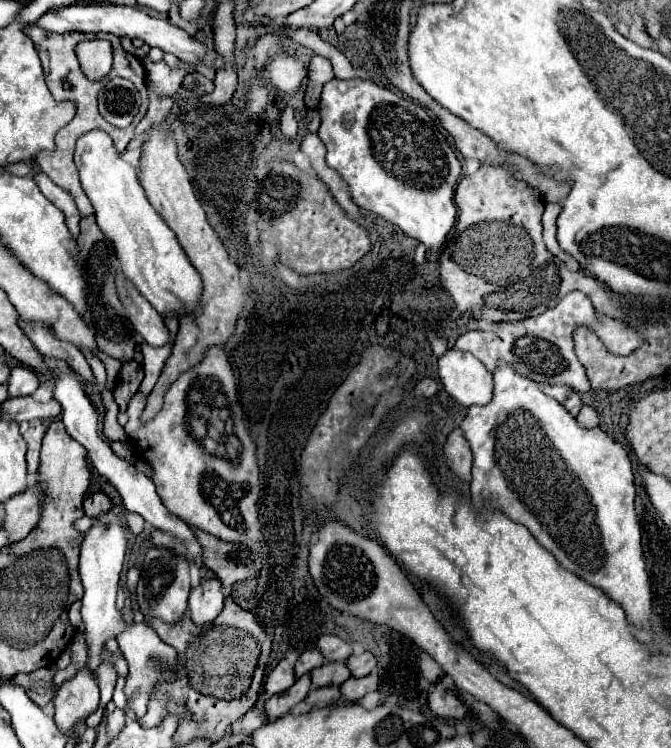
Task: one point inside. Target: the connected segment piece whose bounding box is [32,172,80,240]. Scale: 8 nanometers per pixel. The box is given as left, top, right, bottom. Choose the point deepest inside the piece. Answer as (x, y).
(60, 198)

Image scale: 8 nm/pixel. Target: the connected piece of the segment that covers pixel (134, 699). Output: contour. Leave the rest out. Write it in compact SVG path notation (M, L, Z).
M130 622L126 626L126 630L122 630L118 636L118 646L120 646L120 652L122 656L126 658L128 662L128 678L126 678L126 686L124 686L124 692L128 694L128 706L136 712L136 716L144 716L146 714L146 704L148 704L148 696L152 692L152 686L160 680L172 680L174 678L174 672L176 672L176 666L178 666L178 654L172 646L164 644L158 634L144 622Z

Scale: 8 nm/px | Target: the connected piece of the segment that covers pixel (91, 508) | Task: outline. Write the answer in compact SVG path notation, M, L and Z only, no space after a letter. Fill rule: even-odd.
M98 491L85 498L83 502L84 513L88 517L98 517L102 512L110 510L111 506L110 497L102 491Z

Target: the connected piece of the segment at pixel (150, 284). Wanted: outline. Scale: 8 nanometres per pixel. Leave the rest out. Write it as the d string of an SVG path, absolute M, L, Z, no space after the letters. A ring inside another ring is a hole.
M92 130L92 132L78 138L74 162L76 162L78 172L80 172L82 188L84 188L86 196L90 198L90 202L94 206L96 222L98 222L102 234L112 242L126 278L132 280L132 284L140 290L140 294L162 316L166 316L170 312L180 316L182 312L194 310L196 308L194 304L198 304L198 298L200 298L200 292L202 292L202 280L200 280L198 272L194 270L194 266L188 262L188 256L182 252L178 238L174 236L174 232L170 232L170 226L164 224L162 216L158 216L156 208L146 200L146 194L144 194L144 190L142 190L142 186L136 178L136 168L120 158L110 136L104 134L102 130Z

